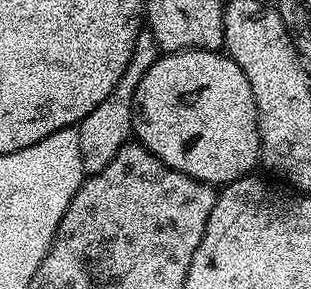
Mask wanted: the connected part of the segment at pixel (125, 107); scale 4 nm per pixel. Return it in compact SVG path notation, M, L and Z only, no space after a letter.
M146 27L141 28L138 39L134 39L134 51L130 55L130 61L126 65L122 78L115 84L114 91L77 126L85 174L91 175L102 171L102 168L110 163L118 150L131 138L134 92L142 81L142 75L146 75L146 71L150 71L150 67L154 67L159 56L161 56L161 51L156 46L154 35Z

